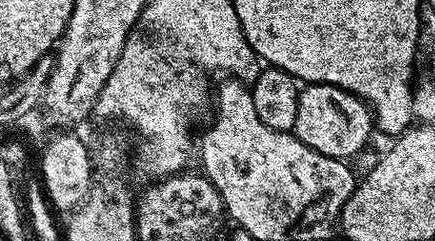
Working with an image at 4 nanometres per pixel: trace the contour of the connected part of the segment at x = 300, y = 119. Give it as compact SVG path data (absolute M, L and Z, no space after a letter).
M312 82L299 89L296 124L292 133L308 148L329 158L350 160L353 154L358 154L365 148L370 133L375 133L375 130L371 107L352 92L323 82Z

